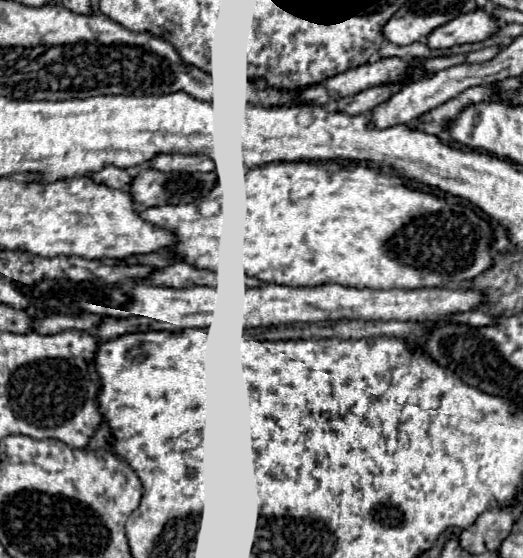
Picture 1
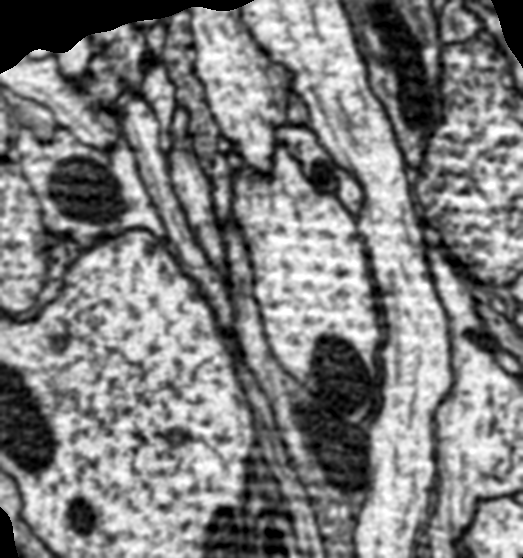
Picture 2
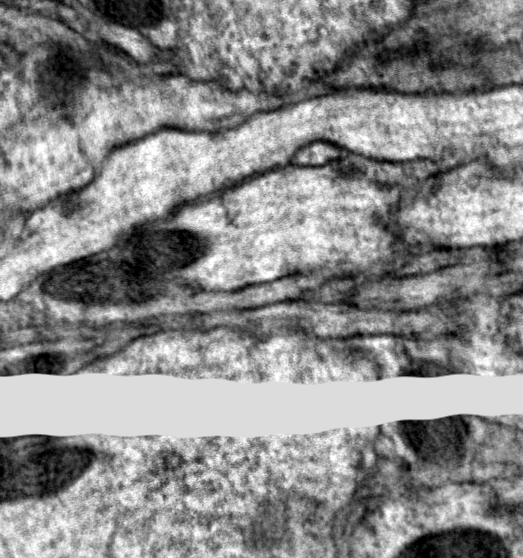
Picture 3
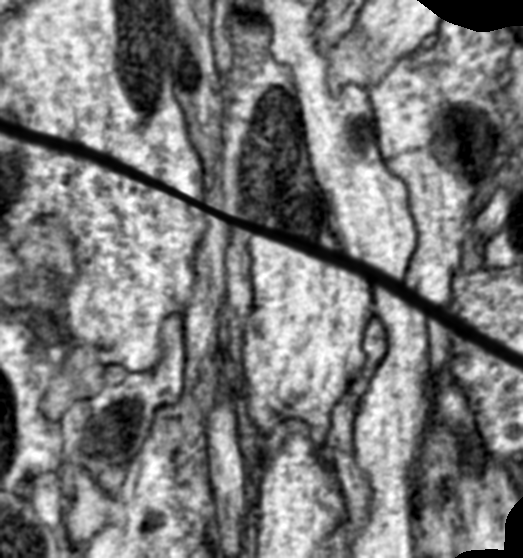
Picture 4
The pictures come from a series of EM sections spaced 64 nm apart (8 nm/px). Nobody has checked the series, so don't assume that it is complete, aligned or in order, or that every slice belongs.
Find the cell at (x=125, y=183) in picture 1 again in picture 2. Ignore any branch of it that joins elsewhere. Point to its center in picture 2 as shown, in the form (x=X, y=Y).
(x=296, y=112)

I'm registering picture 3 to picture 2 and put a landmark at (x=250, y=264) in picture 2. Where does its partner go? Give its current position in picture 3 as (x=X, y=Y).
(x=299, y=271)

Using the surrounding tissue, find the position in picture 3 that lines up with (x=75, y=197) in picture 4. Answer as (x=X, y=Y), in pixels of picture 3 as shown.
(x=220, y=512)

